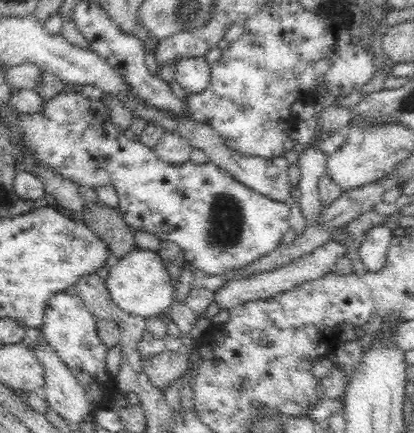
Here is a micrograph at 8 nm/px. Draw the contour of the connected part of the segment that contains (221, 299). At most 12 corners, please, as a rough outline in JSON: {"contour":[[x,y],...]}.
{"contour":[[341,240],[271,271],[229,280],[214,301],[230,311],[335,271]]}

